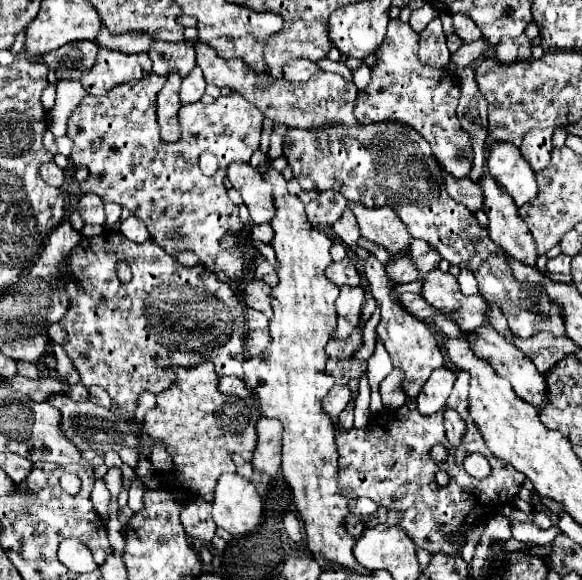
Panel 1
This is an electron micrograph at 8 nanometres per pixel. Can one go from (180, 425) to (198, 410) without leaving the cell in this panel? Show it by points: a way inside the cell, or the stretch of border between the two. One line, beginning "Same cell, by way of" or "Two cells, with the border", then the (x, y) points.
Same cell, by way of (190, 419)

